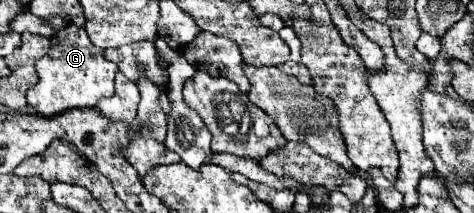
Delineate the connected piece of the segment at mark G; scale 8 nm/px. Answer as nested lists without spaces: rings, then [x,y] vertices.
[[[67,25],[51,37],[49,55],[37,61],[39,83],[27,91],[27,103],[35,109],[35,113],[45,117],[55,117],[69,109],[95,107],[97,99],[111,97],[115,93],[113,79],[117,71],[117,63],[105,59],[103,49],[89,41],[83,27]]]

